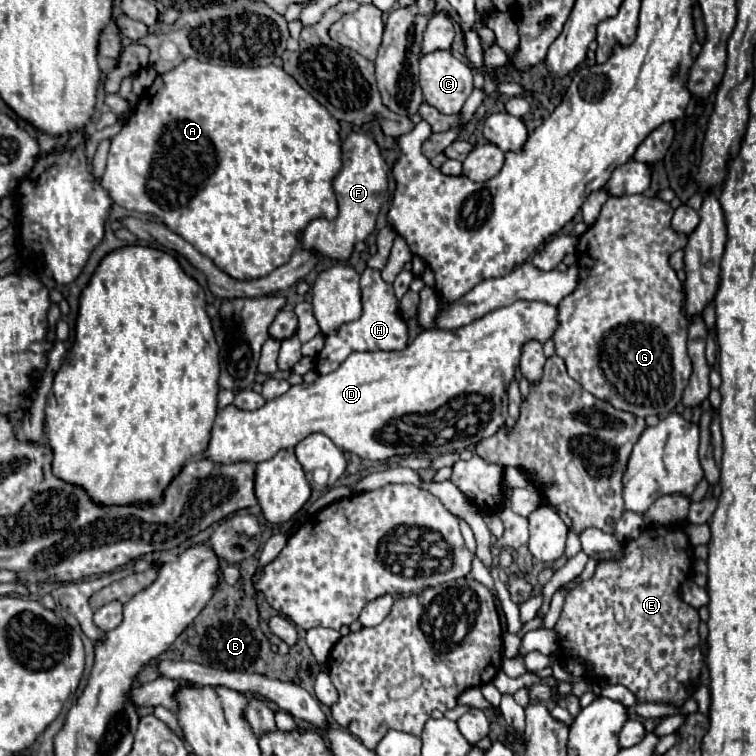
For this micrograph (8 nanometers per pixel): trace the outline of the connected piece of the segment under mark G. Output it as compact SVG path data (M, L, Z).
M646 195L610 197L604 203L604 207L600 211L600 217L596 219L596 223L590 225L588 231L578 237L578 243L576 243L576 259L578 259L578 263L580 263L580 267L584 271L582 271L582 275L578 279L578 287L570 295L566 295L562 299L562 303L558 303L558 327L556 327L554 335L552 335L552 339L556 343L556 355L564 359L566 369L568 369L568 375L572 379L576 379L586 391L590 391L598 399L612 403L620 411L628 411L628 413L634 413L634 415L640 415L640 417L656 415L656 417L662 419L668 413L672 413L674 407L680 403L682 391L686 389L686 383L690 379L690 357L686 355L686 317L682 313L684 289L682 289L680 279L676 277L676 271L668 265L668 257L674 251L682 249L686 245L688 237L684 233L678 233L678 231L672 229L672 225L670 225L672 213L674 213L674 209L670 207L670 203L666 203L662 199L656 199L656 197L646 197Z

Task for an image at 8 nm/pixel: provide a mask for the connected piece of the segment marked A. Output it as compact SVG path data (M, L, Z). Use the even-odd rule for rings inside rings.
M184 59L176 69L158 75L148 91L142 93L134 113L128 123L112 137L108 151L106 171L102 175L102 187L108 191L110 199L128 211L148 213L164 221L174 233L192 243L204 257L210 257L224 273L234 279L260 279L270 275L276 267L290 261L290 255L298 247L300 235L312 219L336 219L338 205L332 191L332 179L340 171L340 125L308 91L302 91L294 77L290 77L282 67L230 67L230 65L210 65L198 59Z

